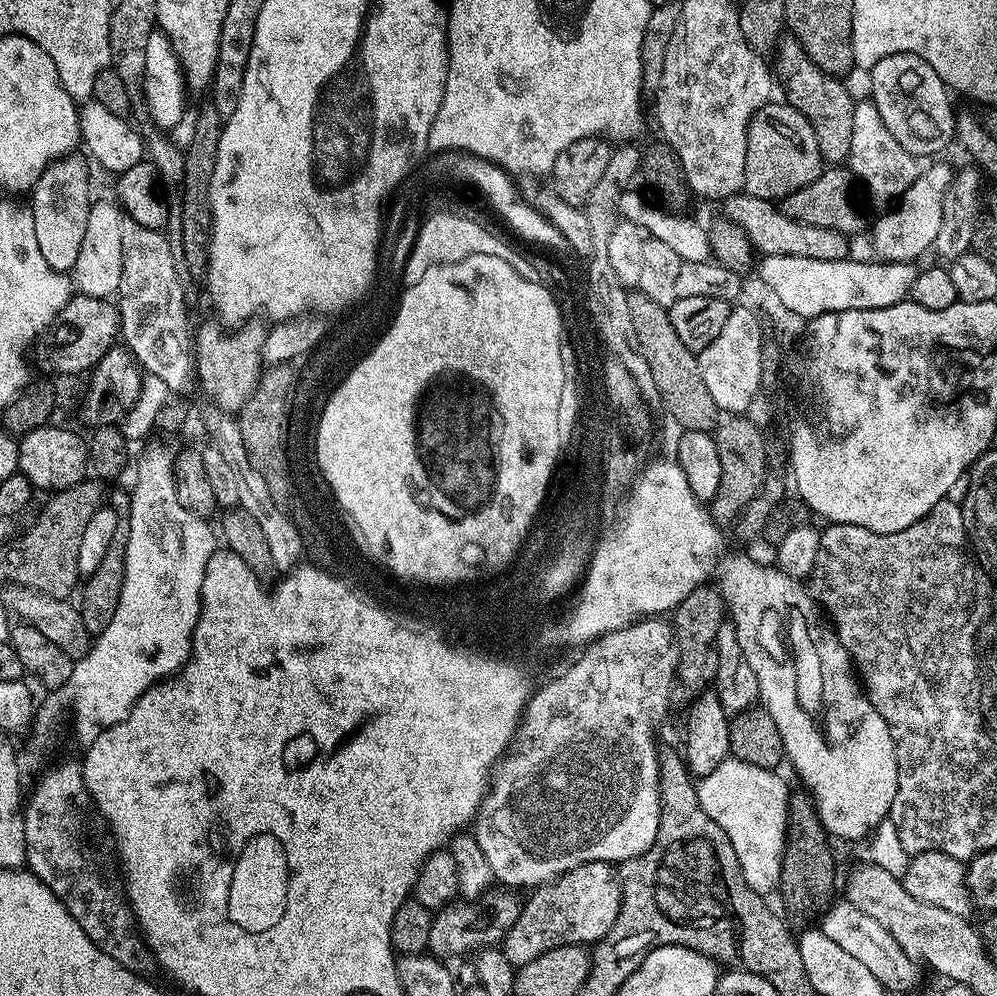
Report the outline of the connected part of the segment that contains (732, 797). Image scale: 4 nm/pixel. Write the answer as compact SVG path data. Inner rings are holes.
M729 758L718 770L699 777L696 785L696 797L702 810L726 830L726 838L730 838L730 846L734 846L734 854L738 854L746 886L761 894L777 891L782 870L790 787L780 774L771 768L750 766L748 762Z

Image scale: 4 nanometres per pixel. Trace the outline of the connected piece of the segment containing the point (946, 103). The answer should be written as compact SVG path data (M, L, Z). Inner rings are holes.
M890 54L890 58L882 58L878 66L870 69L872 76L872 93L870 99L878 106L878 114L882 114L882 122L886 122L886 130L894 134L894 139L902 150L909 152L911 156L923 158L940 152L948 143L953 143L956 134L957 109L952 109L953 97L947 84L938 78L934 66L914 54Z

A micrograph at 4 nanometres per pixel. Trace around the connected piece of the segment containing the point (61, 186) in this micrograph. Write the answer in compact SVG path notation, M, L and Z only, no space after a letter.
M69 154L55 160L30 189L30 211L34 218L34 238L38 238L38 250L42 250L46 266L65 274L71 273L72 267L78 262L78 249L82 247L86 218L94 199L93 193L88 193L92 188L88 181L89 161L81 156Z

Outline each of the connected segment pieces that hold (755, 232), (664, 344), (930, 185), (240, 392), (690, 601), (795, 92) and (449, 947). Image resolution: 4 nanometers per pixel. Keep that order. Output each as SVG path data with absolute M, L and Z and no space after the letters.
M737 194L723 201L724 216L740 228L751 247L757 253L773 256L774 254L798 254L798 258L822 258L823 260L842 260L849 255L849 237L838 230L826 226L810 226L790 218L773 201L754 198L747 194Z
M639 290L629 295L630 326L634 330L636 348L646 358L650 374L654 374L654 386L658 386L659 403L681 424L681 429L689 432L712 432L717 427L718 409L710 390L706 390L706 381L702 379L702 370L696 361L697 353L690 351L682 343L682 338L674 330L668 317L668 309L658 306L654 298L646 298Z
M932 164L921 171L915 182L900 195L887 209L885 216L880 216L871 225L872 248L877 261L889 264L899 260L911 261L912 256L933 247L938 236L938 226L942 224L942 198L946 194L946 186L950 186L954 168L948 164Z
M213 318L213 320L208 320L205 322L204 325L197 327L194 332L194 347L196 350L196 377L198 379L198 384L200 387L200 384L202 387L204 387L204 392L206 395L209 396L210 399L212 399L211 403L215 405L217 408L223 408L225 410L239 410L244 407L244 403L248 399L251 398L253 392L256 390L257 384L260 383L260 377L262 375L262 367L260 368L260 360L262 364L262 357L264 356L264 338L266 335L266 328L265 325L260 325L263 323L260 322L245 322L239 327L237 327L235 330L236 332L224 332L225 325L221 323L219 319Z
M713 586L696 588L674 609L674 627L676 645L680 647L680 665L676 667L676 679L679 687L688 692L699 694L715 681L718 670L718 654L716 653L716 636L720 627L726 623L726 600Z
M791 34L781 35L775 49L776 64L774 72L784 79L786 103L794 106L814 126L814 138L818 138L818 150L829 165L840 166L850 154L850 134L854 130L854 110L856 100L848 93L845 81L839 76L831 76L822 71L806 54L800 41Z
M492 890L487 893L488 904L460 898L439 909L432 917L427 951L432 956L448 962L451 961L451 956L464 956L467 952L472 954L489 946L499 945L514 926L514 922L518 922L518 914L522 907L521 897L516 897L519 895L515 891L500 891L504 892Z

